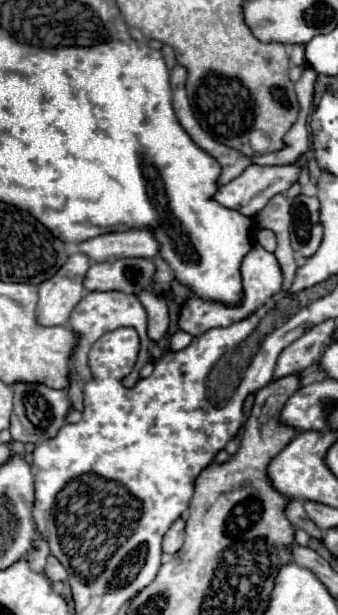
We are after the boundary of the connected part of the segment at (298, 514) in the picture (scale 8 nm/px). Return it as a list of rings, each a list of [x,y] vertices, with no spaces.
[[[292,499],[290,503],[288,503],[288,507],[286,507],[286,515],[288,515],[288,519],[296,525],[296,527],[300,527],[300,529],[304,529],[312,539],[316,539],[316,541],[322,541],[322,529],[320,527],[316,527],[316,523],[312,523],[310,521],[310,517],[306,515],[306,511],[304,511],[304,507],[302,507],[302,503],[300,501],[296,501],[296,499]]]

